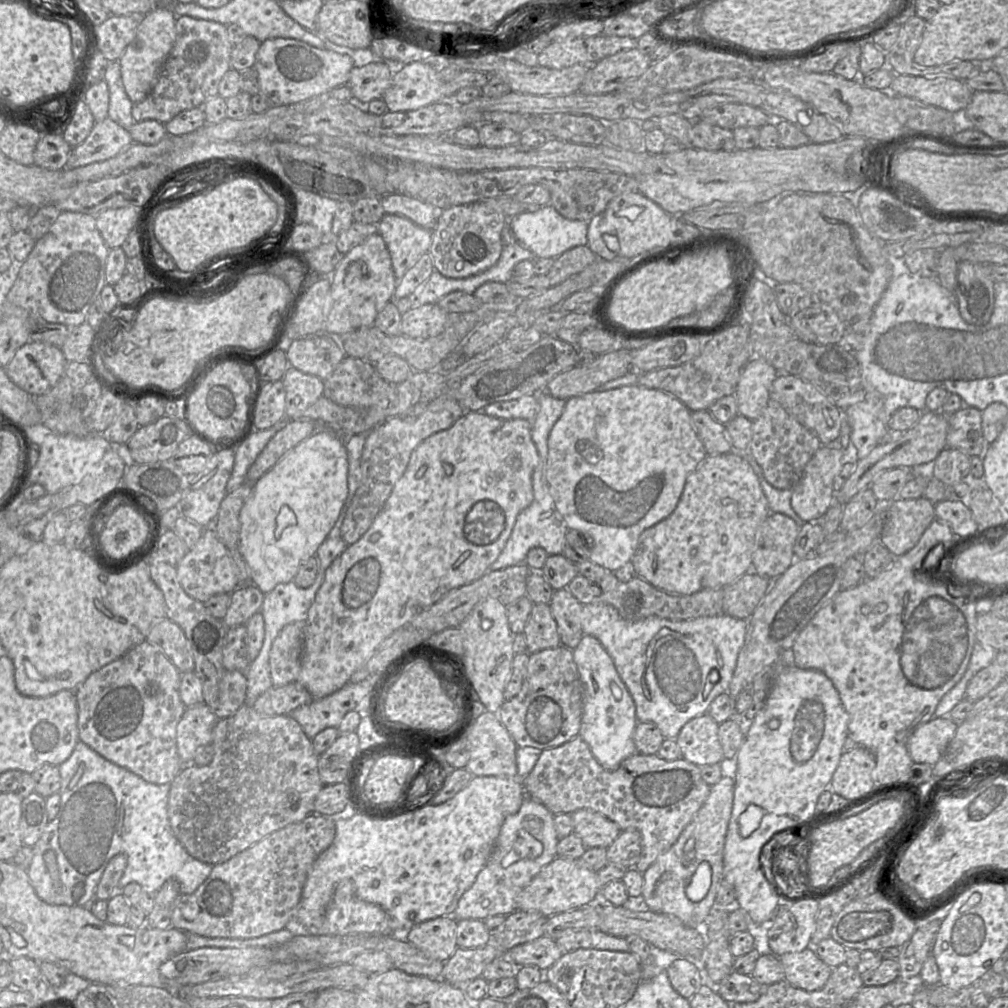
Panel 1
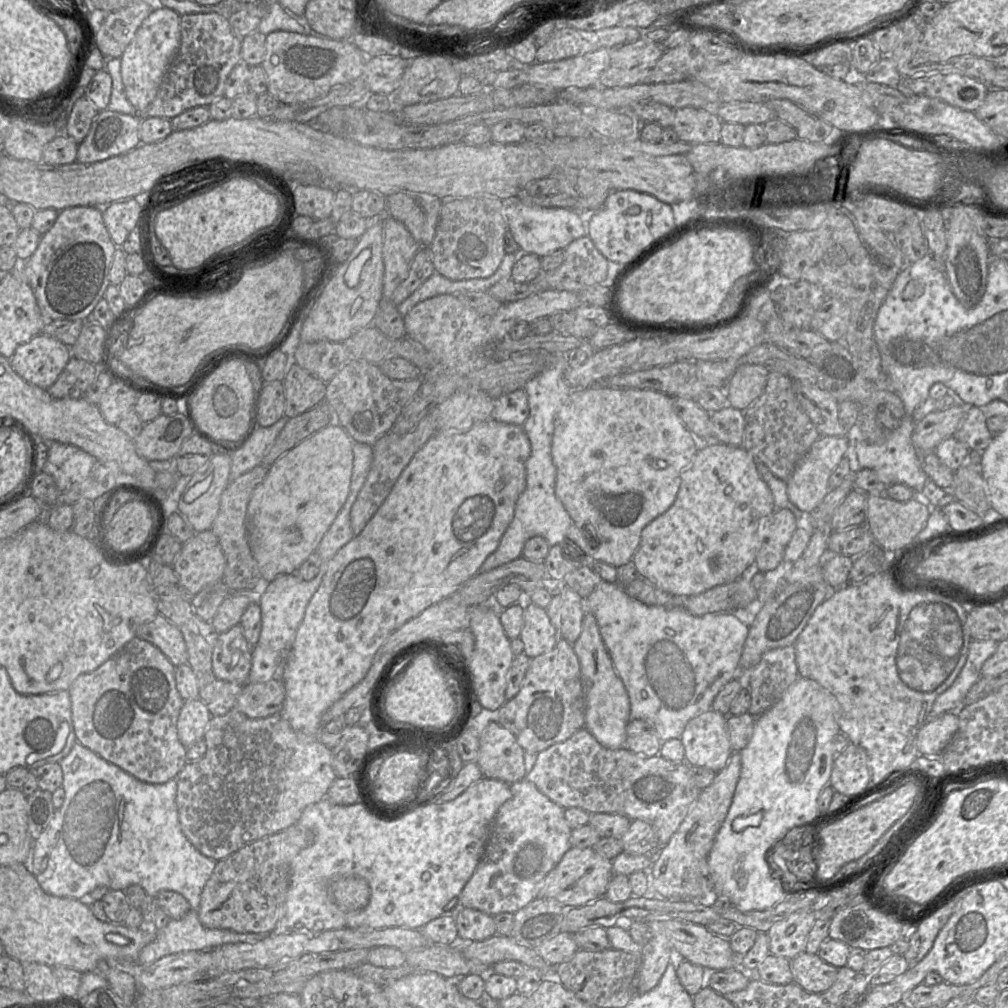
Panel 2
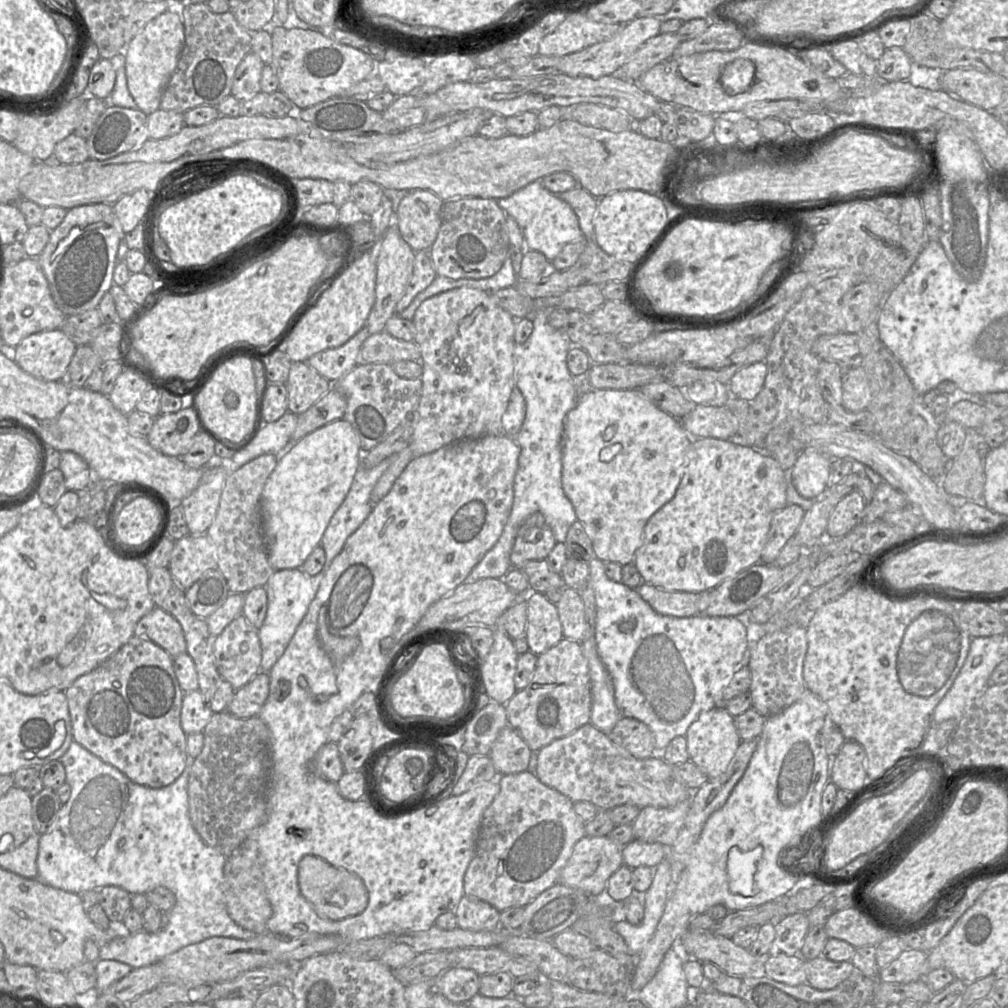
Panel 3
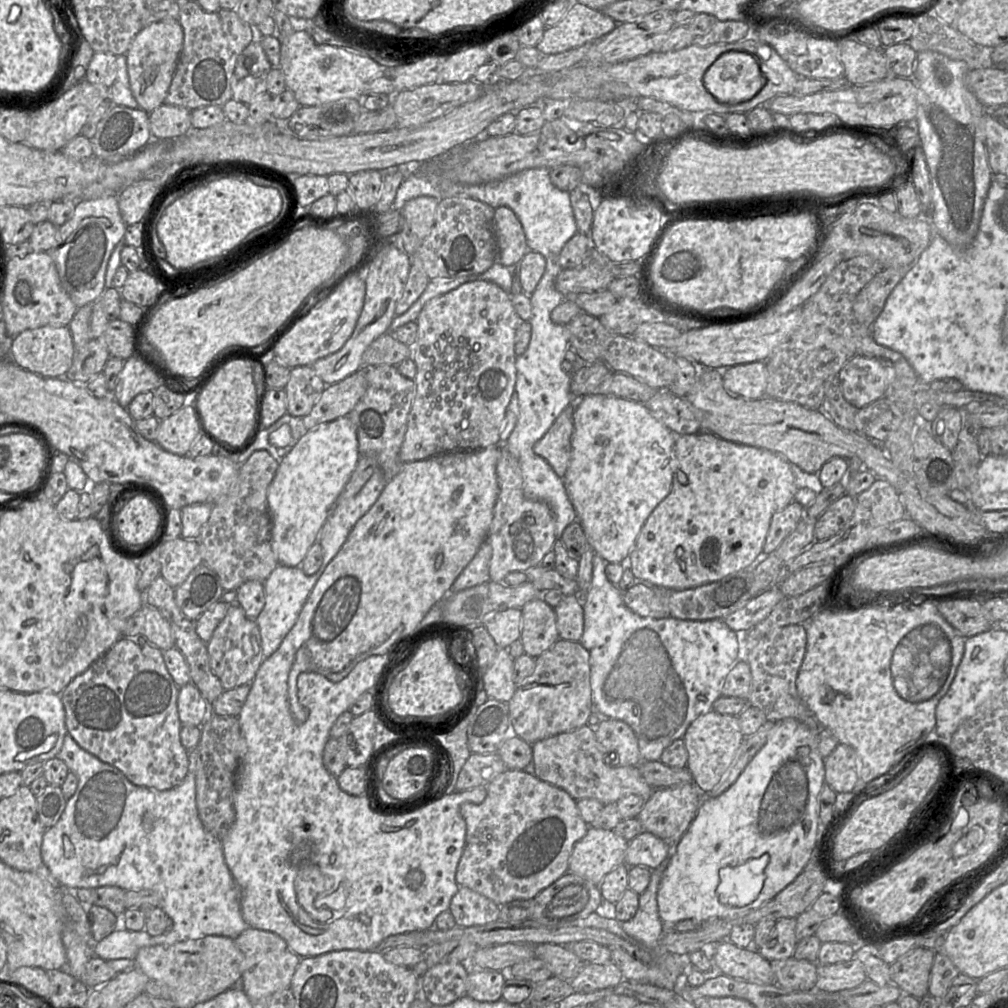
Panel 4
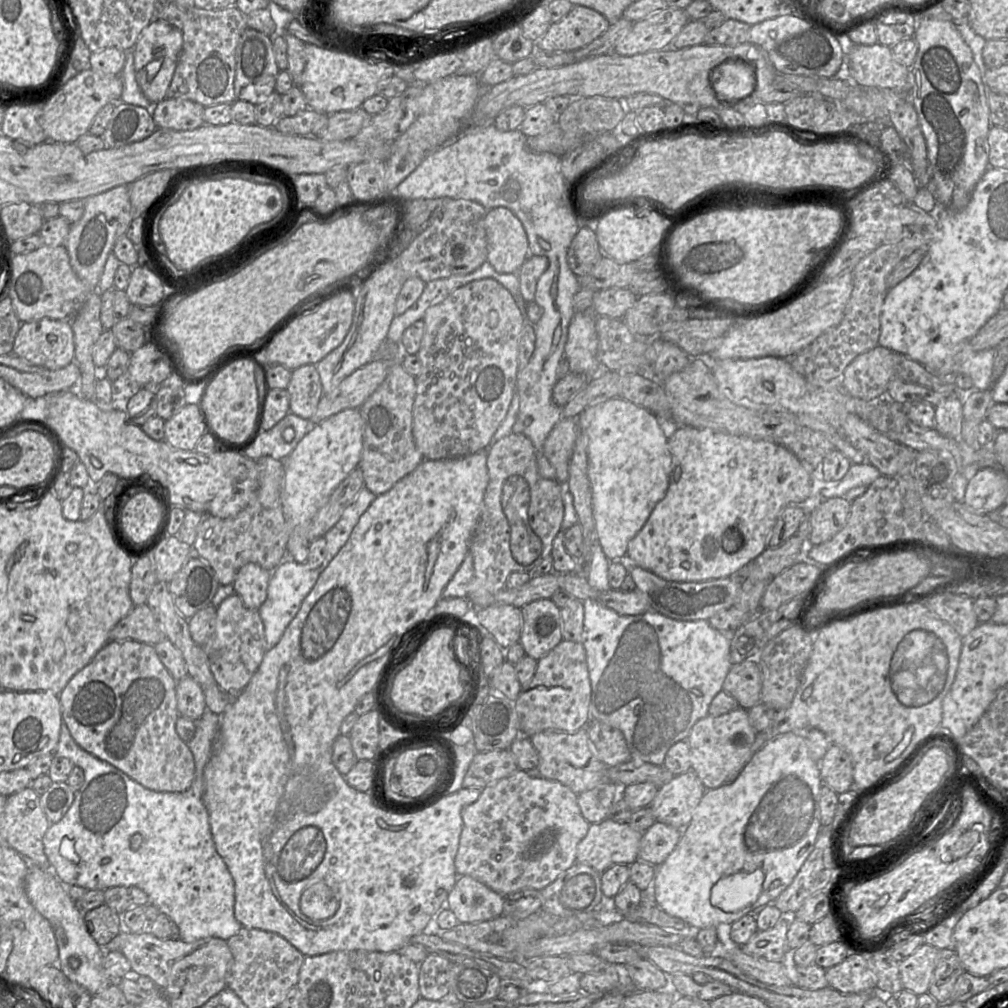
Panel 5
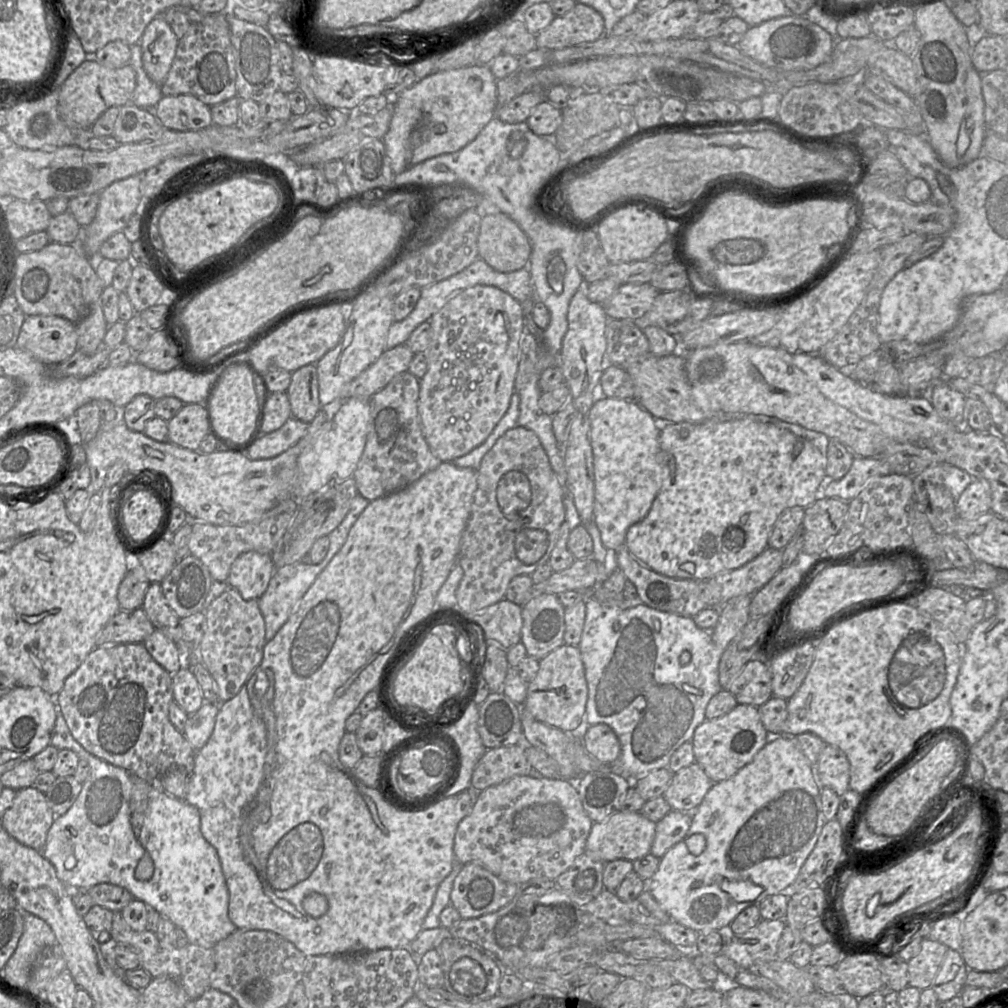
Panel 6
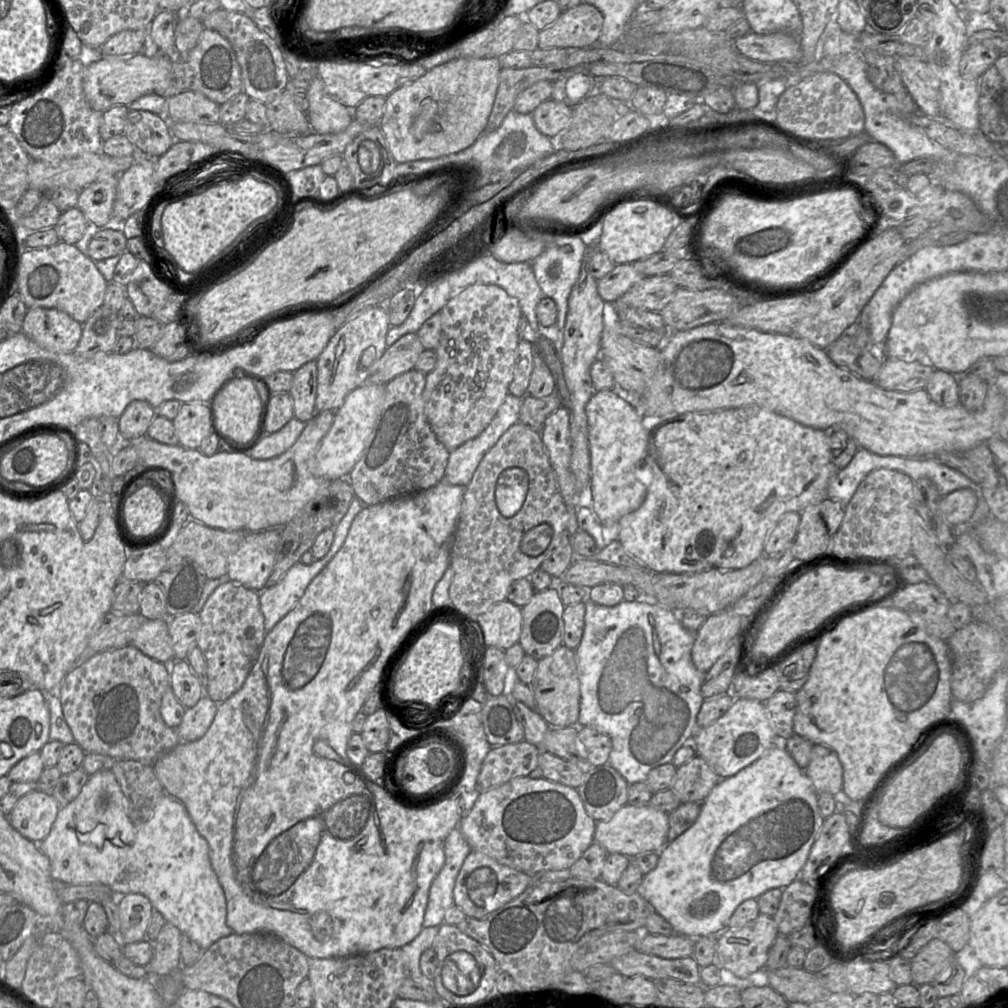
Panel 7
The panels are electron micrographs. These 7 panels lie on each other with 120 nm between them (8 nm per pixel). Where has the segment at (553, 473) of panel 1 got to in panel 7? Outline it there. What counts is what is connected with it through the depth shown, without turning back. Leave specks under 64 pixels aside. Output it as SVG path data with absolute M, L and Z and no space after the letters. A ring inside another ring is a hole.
M612 390L596 391L586 408L590 451L591 479L587 489L587 502L602 524L617 524L624 515L637 510L644 502L647 489L652 483L651 467L645 462L649 432L642 425L642 417L634 407Z

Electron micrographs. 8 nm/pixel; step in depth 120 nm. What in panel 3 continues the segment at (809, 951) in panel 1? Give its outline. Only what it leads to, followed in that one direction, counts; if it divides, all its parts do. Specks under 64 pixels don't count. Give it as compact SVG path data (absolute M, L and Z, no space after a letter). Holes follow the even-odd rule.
M819 956L807 961L807 983L817 990L831 990L854 970L851 961L836 962Z

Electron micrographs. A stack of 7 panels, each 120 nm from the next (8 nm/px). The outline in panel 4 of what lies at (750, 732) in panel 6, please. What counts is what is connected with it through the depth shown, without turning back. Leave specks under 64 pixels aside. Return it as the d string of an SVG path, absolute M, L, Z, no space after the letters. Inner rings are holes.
M711 710L691 723L683 737L688 752L687 768L701 792L711 791L720 782L731 766L744 738L739 717L735 715L720 714Z

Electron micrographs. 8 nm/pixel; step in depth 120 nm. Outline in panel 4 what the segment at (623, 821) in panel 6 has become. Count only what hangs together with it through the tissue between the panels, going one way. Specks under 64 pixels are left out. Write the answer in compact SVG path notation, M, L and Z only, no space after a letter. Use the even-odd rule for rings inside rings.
M589 826L586 835L574 845L568 872L600 885L608 873L625 864L628 844L614 830Z

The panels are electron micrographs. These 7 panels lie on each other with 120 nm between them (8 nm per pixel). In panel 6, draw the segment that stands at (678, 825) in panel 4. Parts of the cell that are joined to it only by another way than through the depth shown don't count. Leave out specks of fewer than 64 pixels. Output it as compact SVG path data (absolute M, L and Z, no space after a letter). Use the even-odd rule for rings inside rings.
M694 762L673 774L662 795L672 810L693 812L713 785L703 768Z

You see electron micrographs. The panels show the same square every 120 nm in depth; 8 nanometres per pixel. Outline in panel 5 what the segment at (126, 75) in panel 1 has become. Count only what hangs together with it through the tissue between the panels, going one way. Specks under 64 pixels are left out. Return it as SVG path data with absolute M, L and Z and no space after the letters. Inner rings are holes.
M153 19L140 32L133 47L135 75L142 93L152 104L157 104L166 98L182 45L181 29L159 19Z

